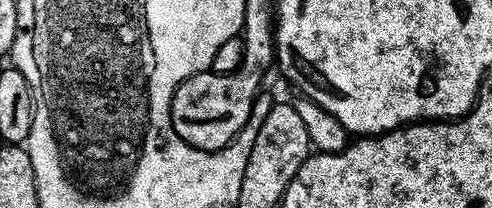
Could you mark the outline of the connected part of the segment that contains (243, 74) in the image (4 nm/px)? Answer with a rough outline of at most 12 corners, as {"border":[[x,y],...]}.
{"border":[[245,40],[235,71],[202,71],[174,90],[174,131],[200,151],[243,134],[271,40]]}

